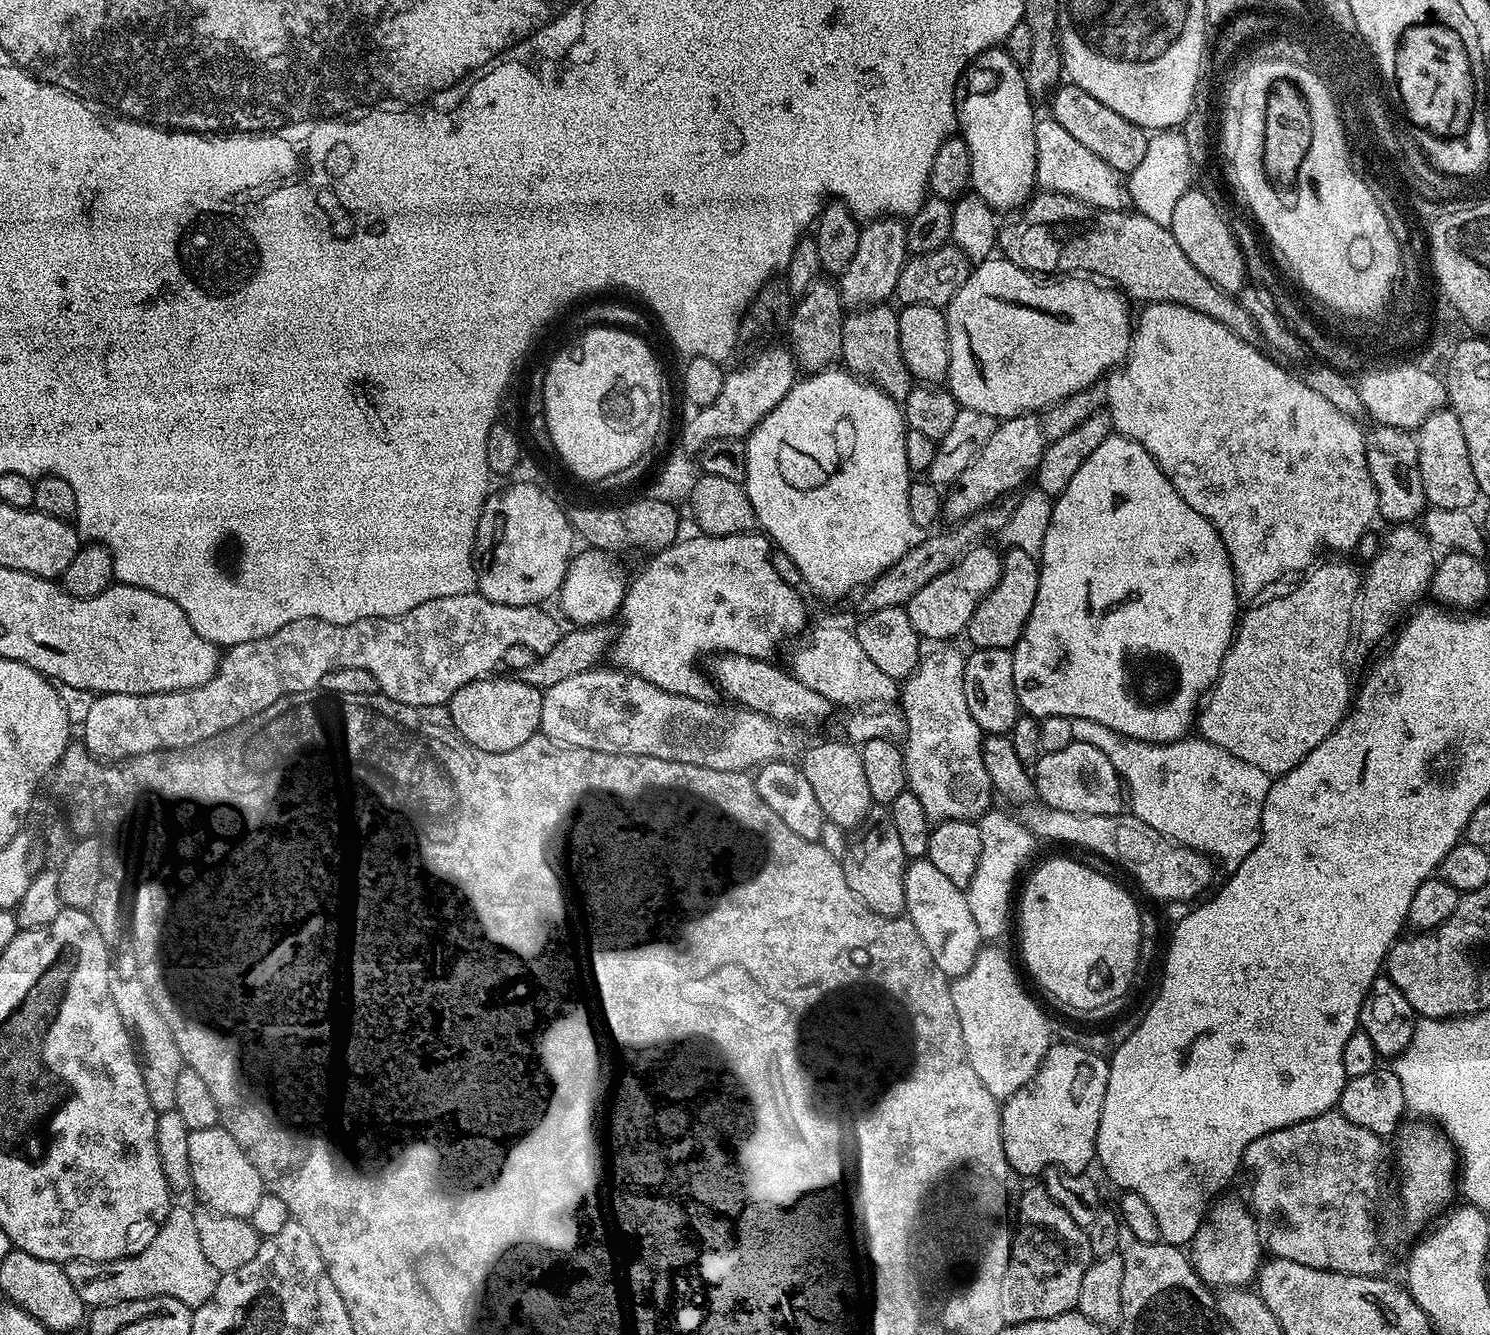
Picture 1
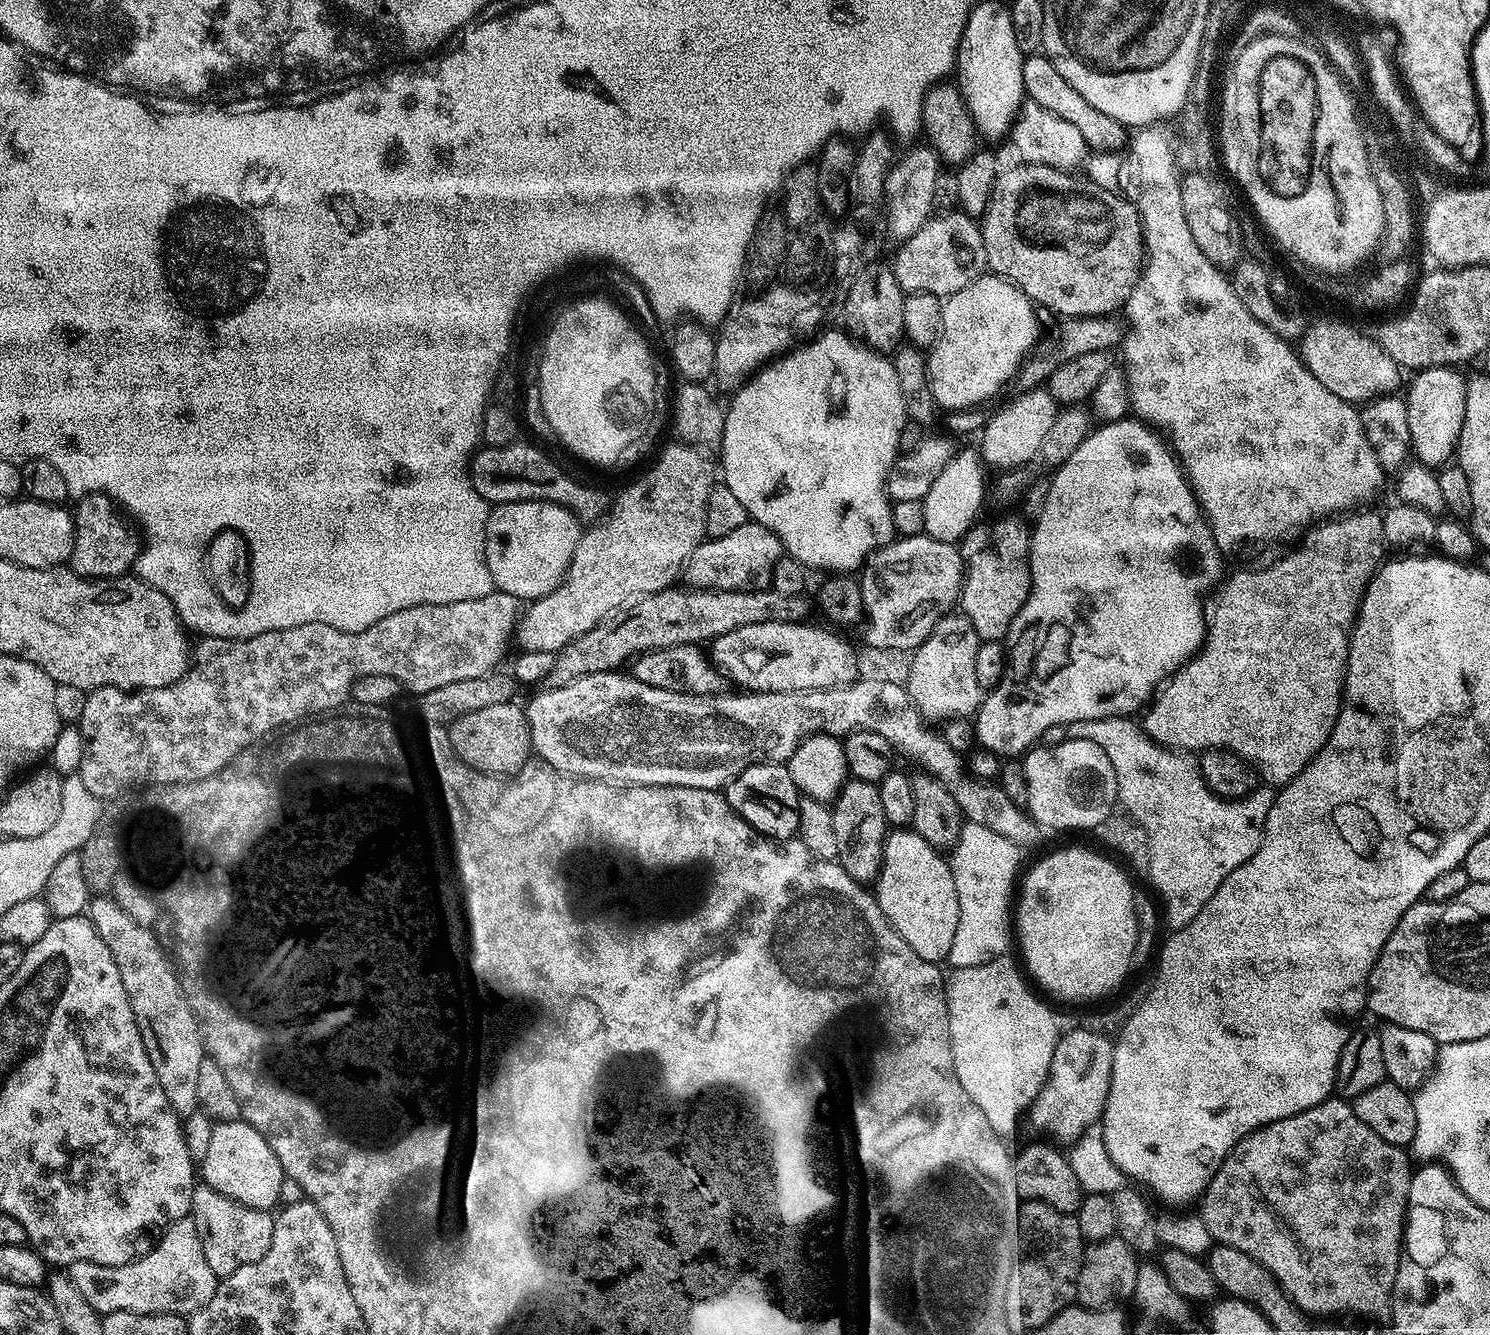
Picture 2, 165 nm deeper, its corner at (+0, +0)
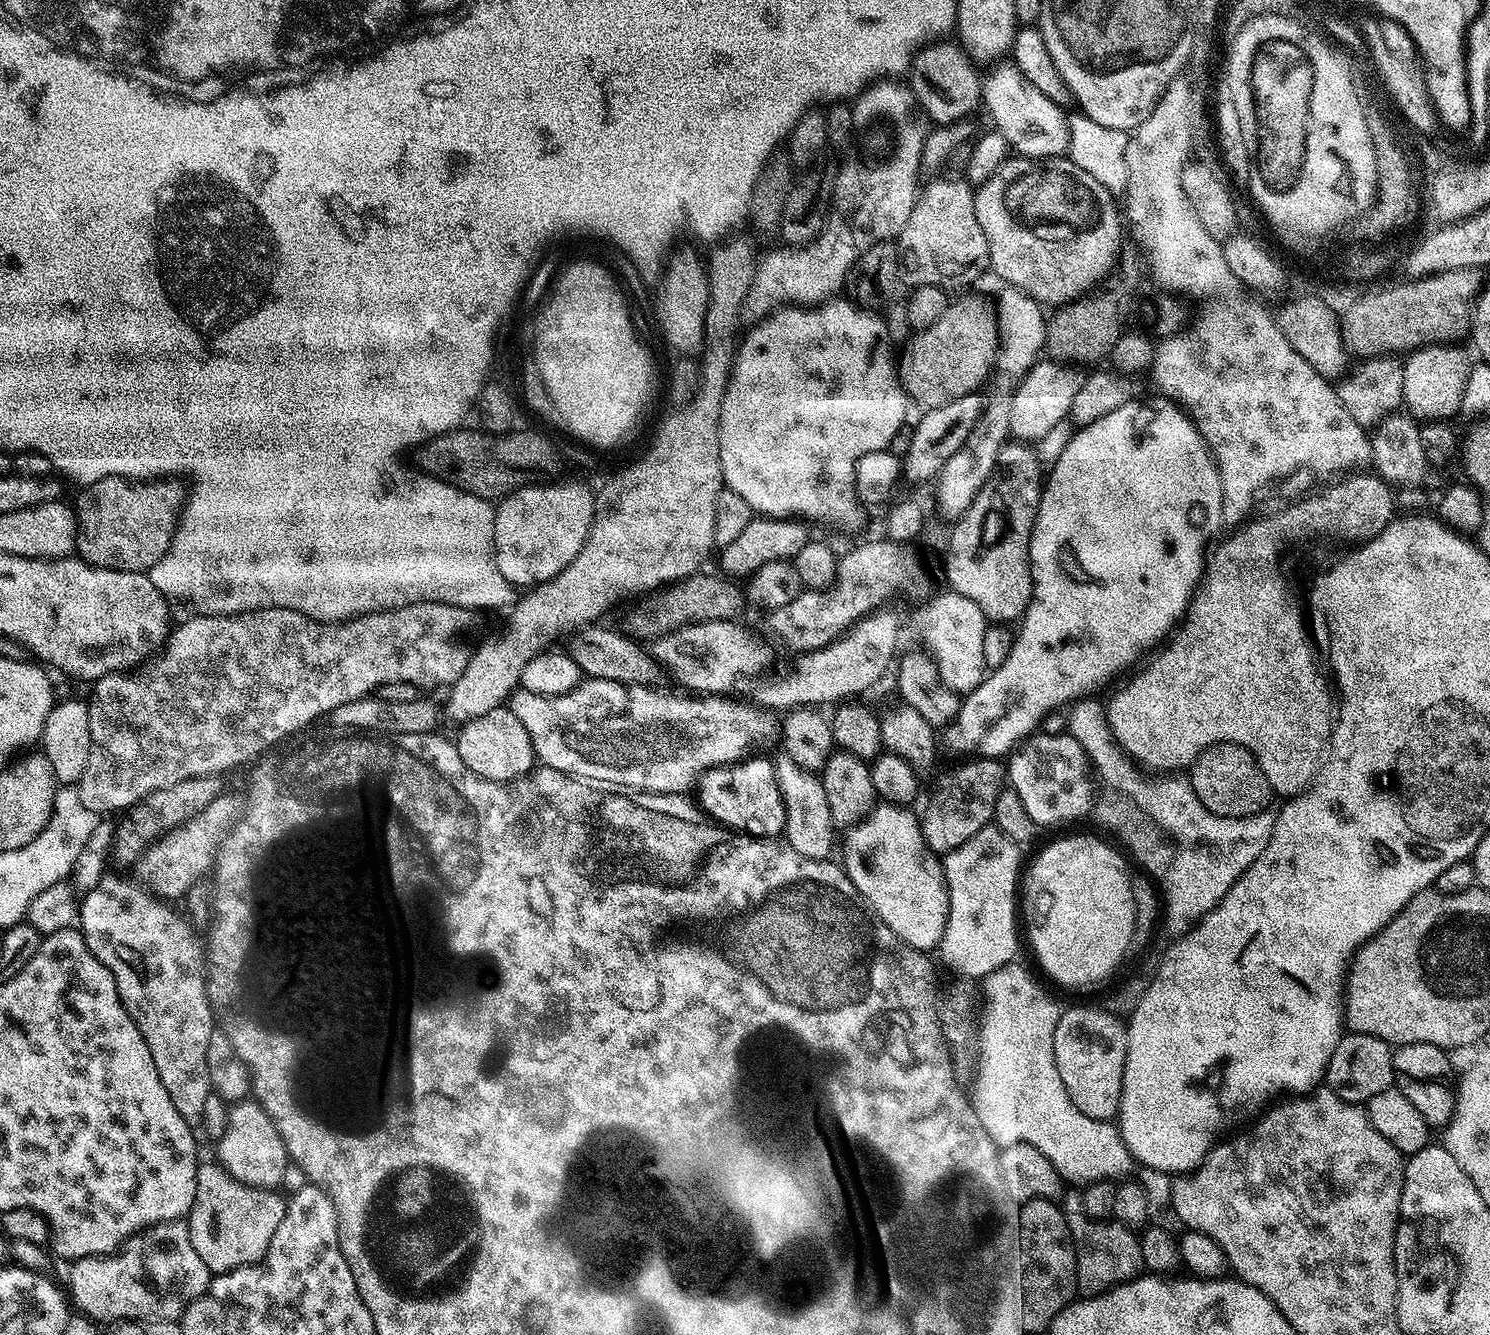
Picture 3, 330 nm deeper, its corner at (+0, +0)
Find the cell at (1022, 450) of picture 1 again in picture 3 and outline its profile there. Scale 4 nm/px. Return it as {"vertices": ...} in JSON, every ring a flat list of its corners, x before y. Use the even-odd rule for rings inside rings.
{"vertices":[[1051,358,1037,362,1025,375,1020,384,1015,385,1008,402,1010,410,1010,432,1017,441,1035,442,1048,433,1058,422,1069,419,1072,403,1082,390,1084,376,1075,367]]}

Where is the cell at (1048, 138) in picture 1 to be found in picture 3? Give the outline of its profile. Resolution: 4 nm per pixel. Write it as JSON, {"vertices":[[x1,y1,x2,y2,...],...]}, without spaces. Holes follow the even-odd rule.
{"vertices":[[996,62,991,65,992,68,982,76,982,106,994,123,995,131,1001,132,1006,138,1009,149,1013,153,1019,154,1024,158,1033,160,1042,160,1045,158,1060,158,1069,151,1068,139,1068,119,1061,105,1050,102,1050,98,1046,98,1046,94,1034,90,1034,85,1026,82,1026,78,1022,78,1022,70,1018,70,1015,62]]}

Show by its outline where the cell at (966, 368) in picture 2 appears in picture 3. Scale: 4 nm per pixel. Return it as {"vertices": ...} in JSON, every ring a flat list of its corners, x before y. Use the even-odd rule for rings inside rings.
{"vertices":[[953,307,951,310,944,313,944,316,939,320,938,322,934,322,934,326,930,326,929,328,921,328,919,331,915,333,903,345,902,351,904,353,899,353,898,356,898,375,900,378,900,385,904,388,904,392,908,396,909,401,913,405,916,404,919,407,920,410,929,410,931,408,938,408,942,406,946,406,947,403,954,402,955,399,962,398,963,395,970,395,972,393,975,393,977,389,980,387,979,384,983,382,984,379,988,380,990,373,993,371,995,362,996,362,996,355,997,355,997,347,998,347,998,339,997,339,997,321,993,319,993,317,990,315,990,317,987,316,984,312,979,312,976,308,956,308]]}

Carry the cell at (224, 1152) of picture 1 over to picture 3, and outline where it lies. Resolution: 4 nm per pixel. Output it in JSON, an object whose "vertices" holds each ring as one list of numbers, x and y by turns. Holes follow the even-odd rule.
{"vertices":[[252,1098,237,1100,227,1109,227,1118,225,1133,218,1139,219,1163,243,1184,255,1188,279,1189,282,1174,290,1161,286,1146,264,1107]]}

